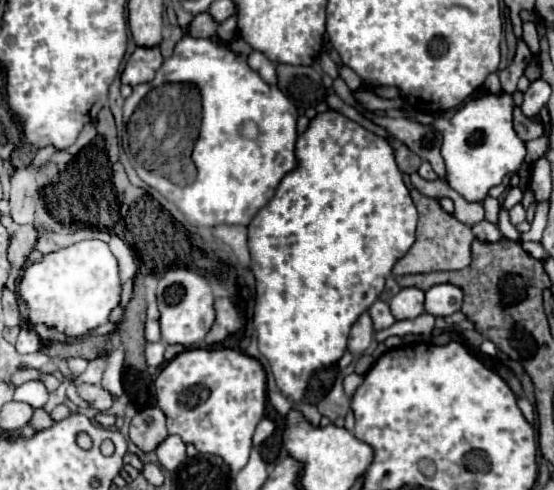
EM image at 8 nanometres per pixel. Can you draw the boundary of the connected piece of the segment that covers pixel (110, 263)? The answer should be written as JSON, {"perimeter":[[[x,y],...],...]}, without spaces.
{"perimeter":[[[84,239],[42,255],[40,261],[24,267],[18,281],[18,299],[26,305],[28,323],[42,341],[84,341],[90,331],[110,321],[110,313],[120,305],[120,295],[118,261],[108,243],[100,239]]]}

